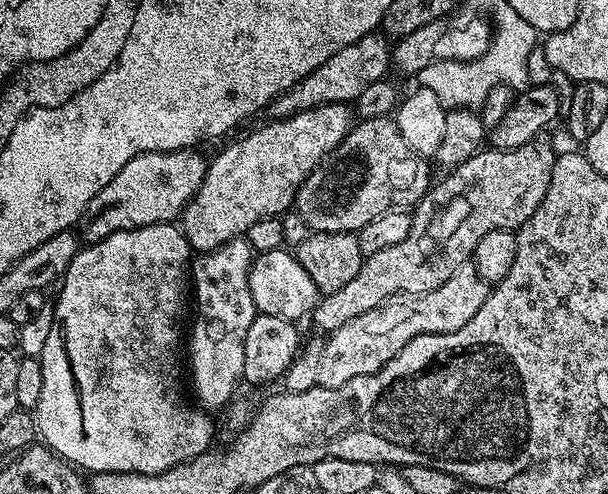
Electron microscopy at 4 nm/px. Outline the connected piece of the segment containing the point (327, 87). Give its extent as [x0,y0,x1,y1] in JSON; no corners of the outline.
[269,33,393,119]

